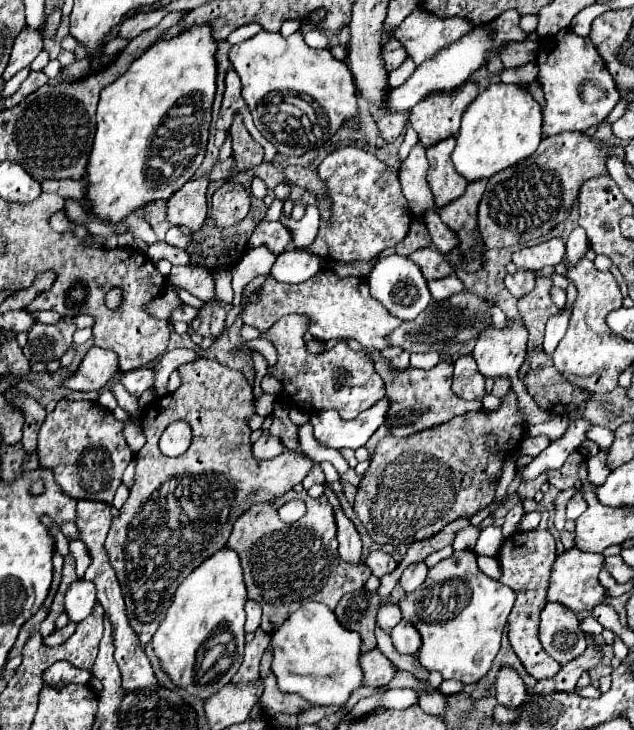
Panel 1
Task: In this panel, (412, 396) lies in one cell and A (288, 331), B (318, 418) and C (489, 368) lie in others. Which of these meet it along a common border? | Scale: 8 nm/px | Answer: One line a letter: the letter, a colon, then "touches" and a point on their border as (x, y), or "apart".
A: touches (380, 377)
B: touches (386, 408)
C: apart

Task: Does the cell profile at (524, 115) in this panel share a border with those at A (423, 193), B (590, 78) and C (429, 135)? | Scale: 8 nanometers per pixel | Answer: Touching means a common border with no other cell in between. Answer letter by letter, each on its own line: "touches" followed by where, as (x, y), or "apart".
A: apart
B: touches (541, 124)
C: touches (463, 114)

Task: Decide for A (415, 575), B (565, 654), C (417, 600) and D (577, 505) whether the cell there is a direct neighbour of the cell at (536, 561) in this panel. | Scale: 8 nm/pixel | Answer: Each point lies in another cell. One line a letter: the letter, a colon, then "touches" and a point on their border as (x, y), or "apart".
A: apart
B: touches (540, 640)
C: touches (513, 594)
D: apart

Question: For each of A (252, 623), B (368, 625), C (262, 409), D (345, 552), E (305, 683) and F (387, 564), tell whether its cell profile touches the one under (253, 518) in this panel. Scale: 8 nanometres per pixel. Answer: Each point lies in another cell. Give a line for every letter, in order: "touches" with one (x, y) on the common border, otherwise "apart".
A: touches (261, 609)
B: touches (344, 596)
C: apart
D: touches (337, 542)
E: touches (300, 607)
F: touches (368, 567)

